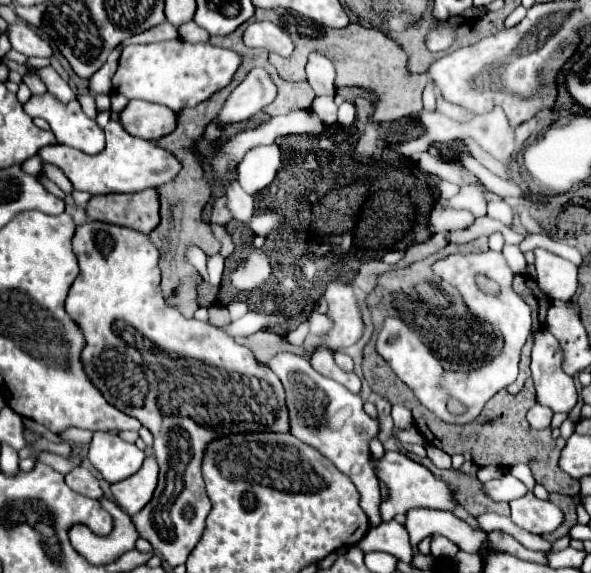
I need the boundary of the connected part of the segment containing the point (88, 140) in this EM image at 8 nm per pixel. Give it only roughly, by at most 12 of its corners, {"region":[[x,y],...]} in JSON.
{"region":[[50,93],[30,97],[24,111],[50,123],[59,144],[84,153],[104,149],[104,131],[78,101]]}

